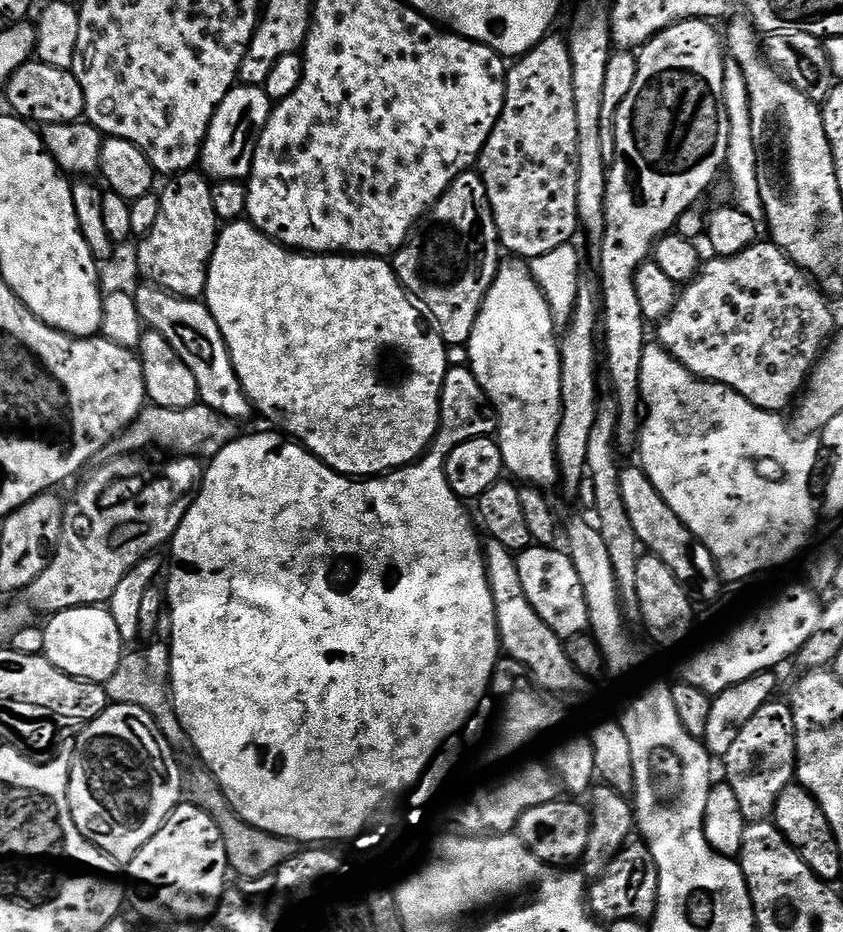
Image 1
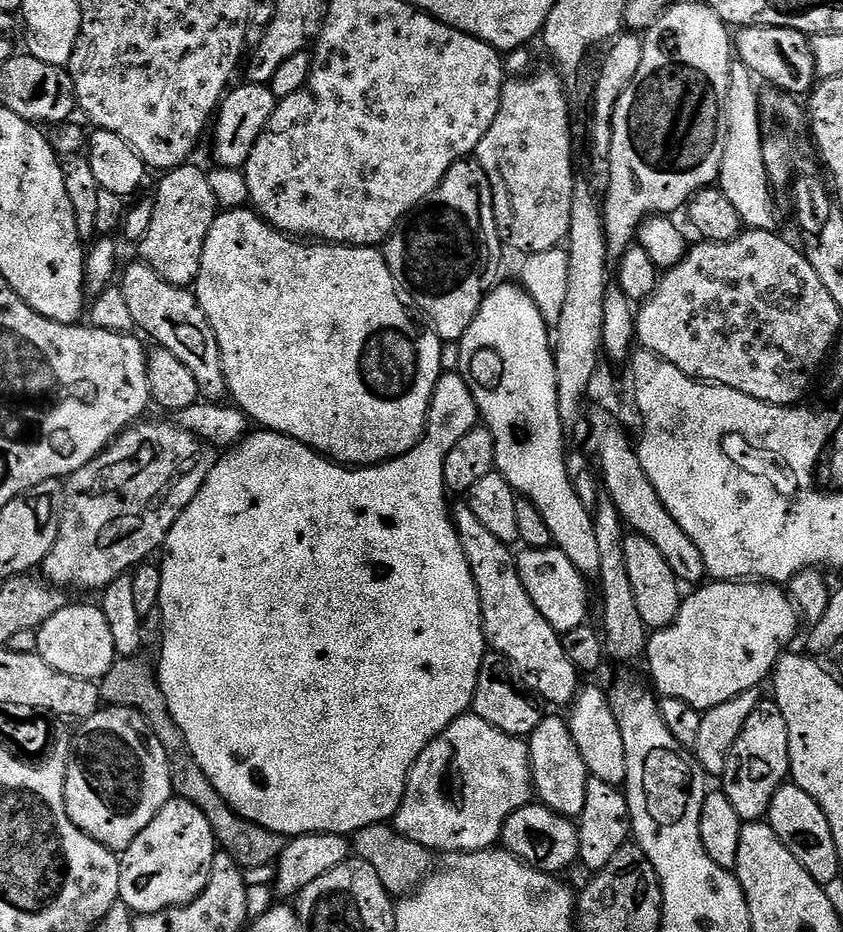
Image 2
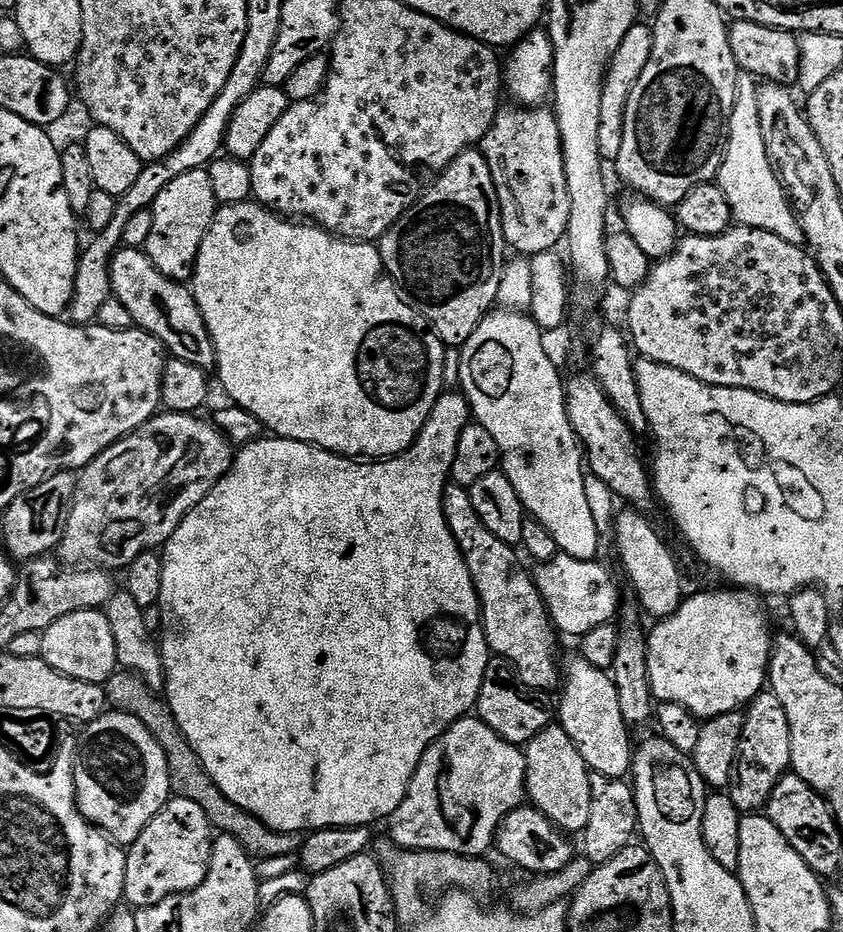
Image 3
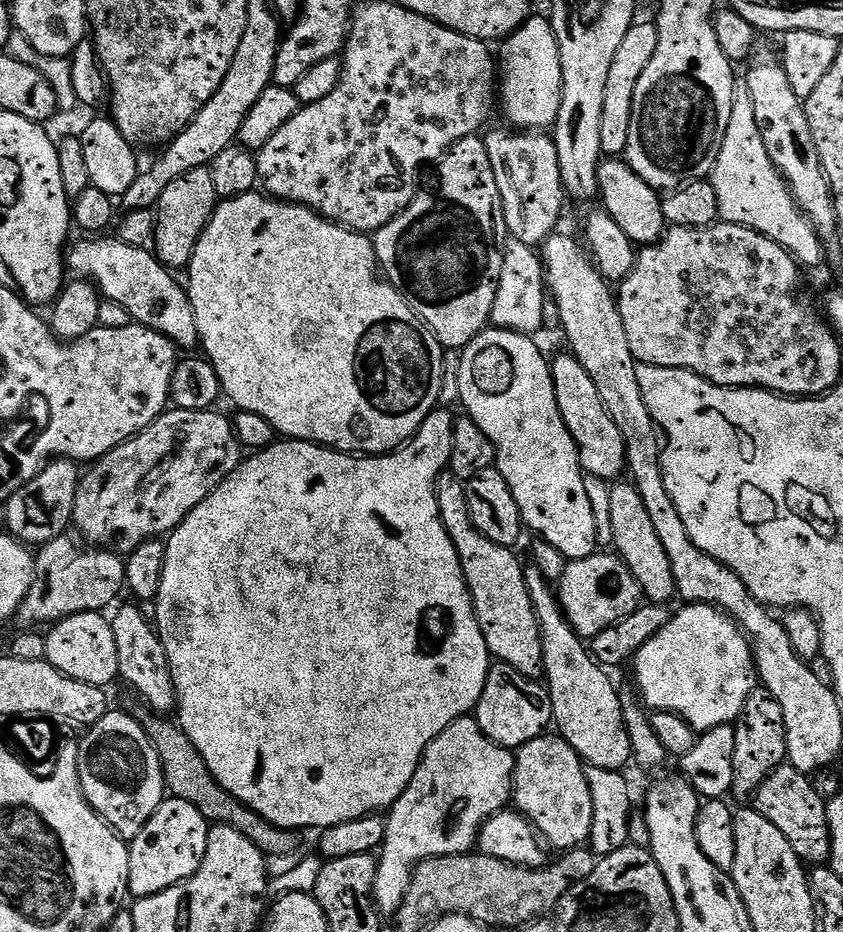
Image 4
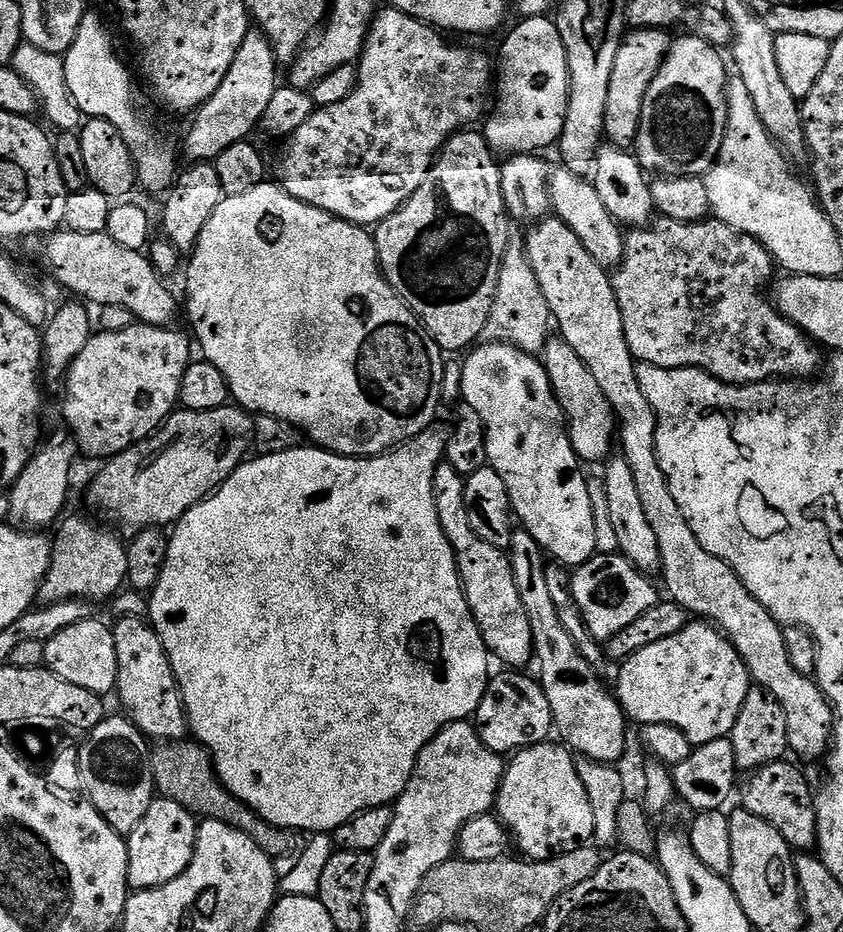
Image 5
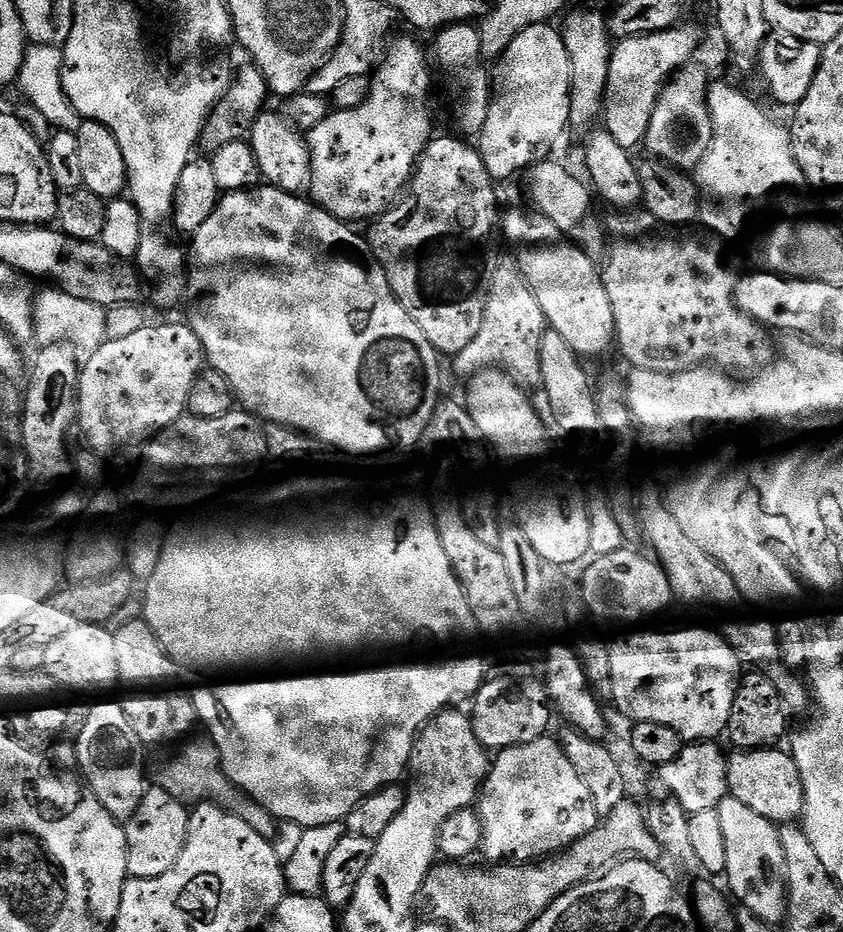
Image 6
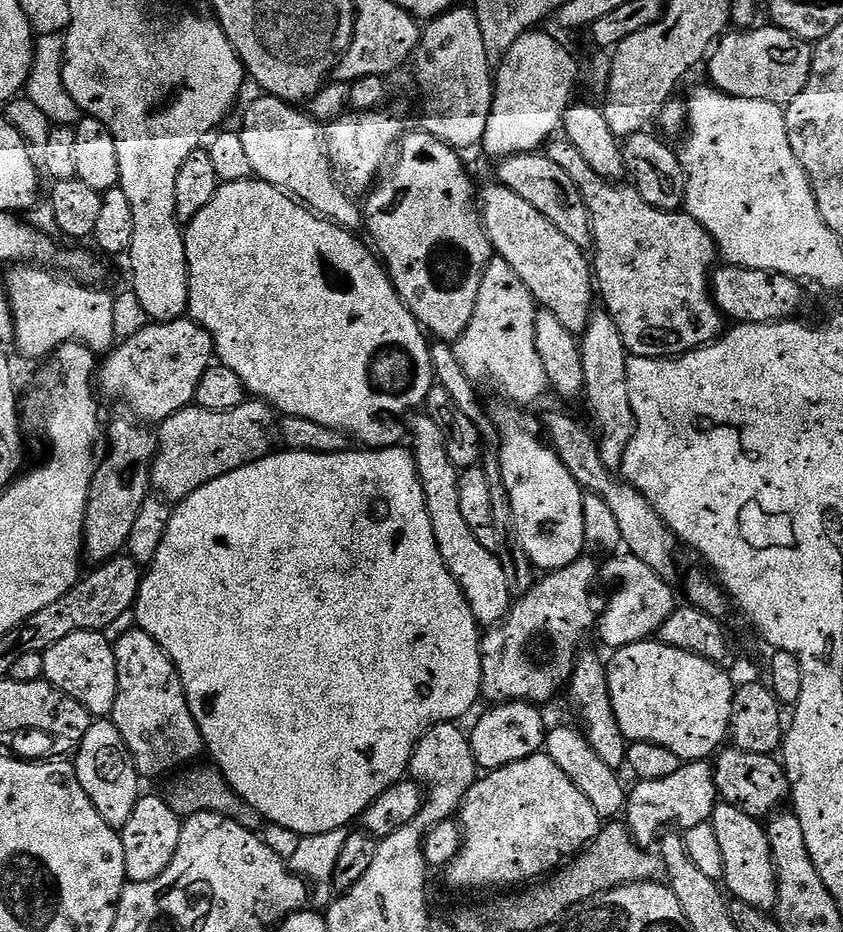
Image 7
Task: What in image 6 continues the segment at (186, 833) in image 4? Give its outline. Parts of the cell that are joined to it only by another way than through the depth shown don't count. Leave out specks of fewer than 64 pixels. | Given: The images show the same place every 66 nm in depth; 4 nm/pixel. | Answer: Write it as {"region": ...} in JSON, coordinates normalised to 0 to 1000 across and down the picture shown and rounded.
{"region":[[[180,843],[172,849],[164,869],[159,869],[159,873],[147,884],[149,908],[152,909],[149,925],[152,926],[152,939],[155,943],[187,942],[192,938],[197,938],[197,933],[202,933],[202,929],[206,929],[206,925],[211,925],[211,916],[216,916],[216,908],[221,908],[224,874],[224,868],[216,861],[202,856],[202,852],[197,852],[197,848],[192,848],[187,843]]]}

